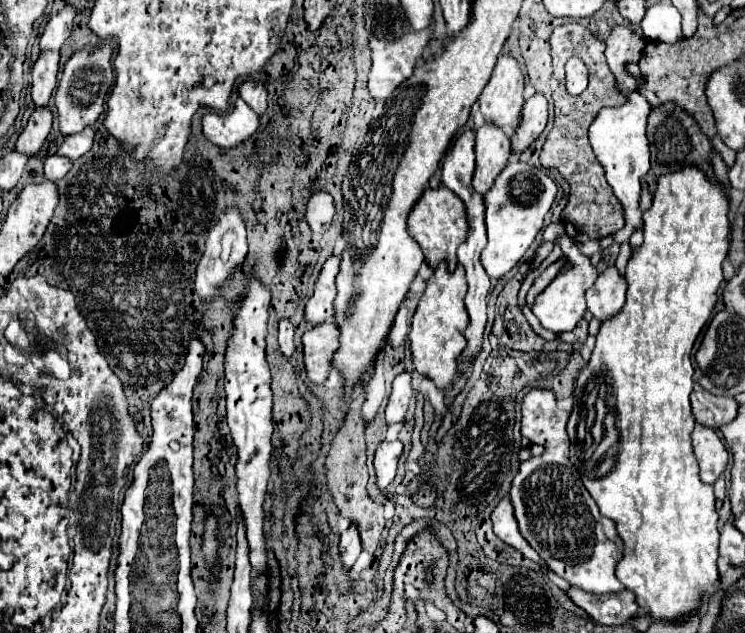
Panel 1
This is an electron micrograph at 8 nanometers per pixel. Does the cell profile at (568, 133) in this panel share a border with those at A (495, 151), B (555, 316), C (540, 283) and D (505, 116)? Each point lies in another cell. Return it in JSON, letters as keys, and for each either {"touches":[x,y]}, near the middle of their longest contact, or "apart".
{"A":"apart","B":{"touches":[570,238]},"C":"apart","D":"apart"}

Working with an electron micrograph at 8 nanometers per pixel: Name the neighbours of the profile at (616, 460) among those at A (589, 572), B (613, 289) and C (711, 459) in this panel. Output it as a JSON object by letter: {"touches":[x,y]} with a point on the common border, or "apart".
{"A":{"touches":[604,516]},"B":{"touches":[624,301]},"C":{"touches":[696,458]}}

